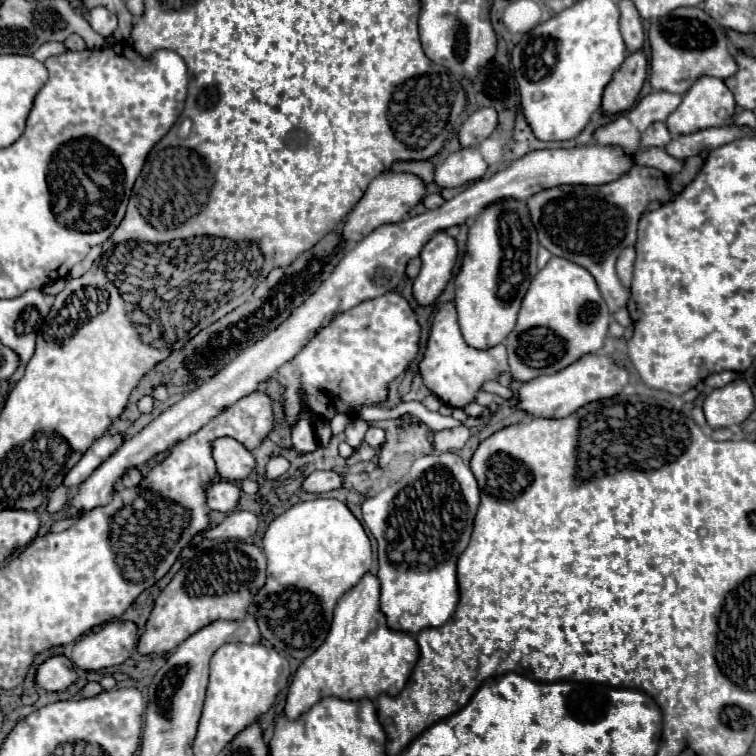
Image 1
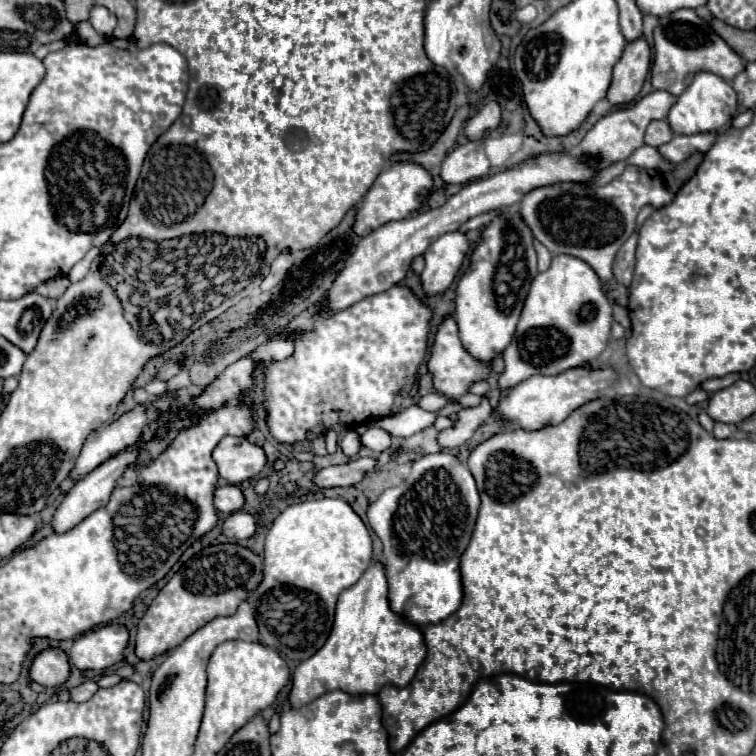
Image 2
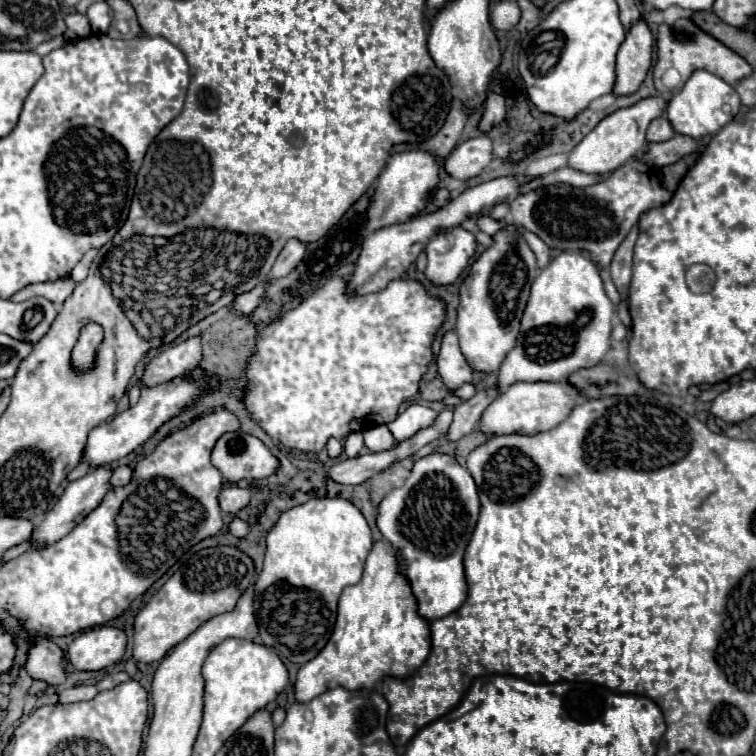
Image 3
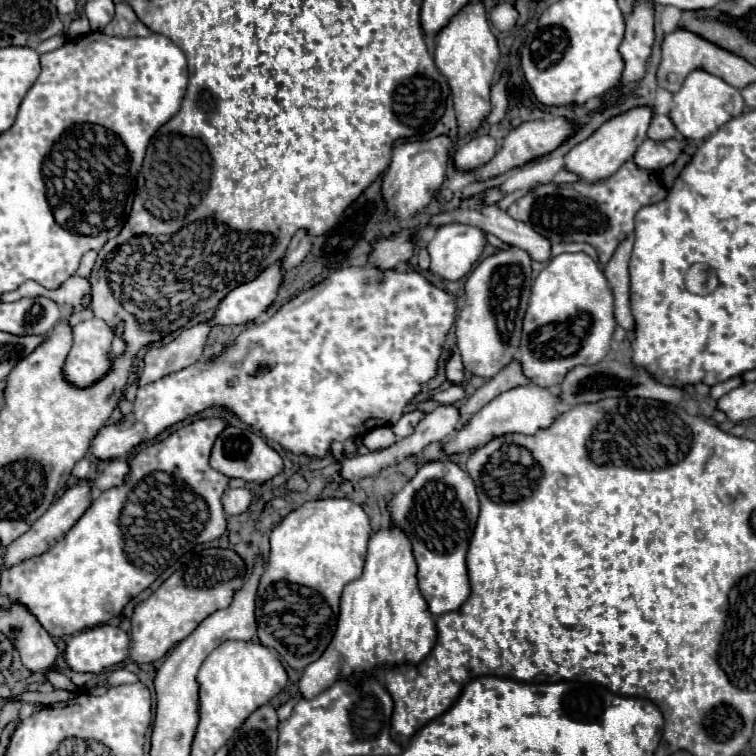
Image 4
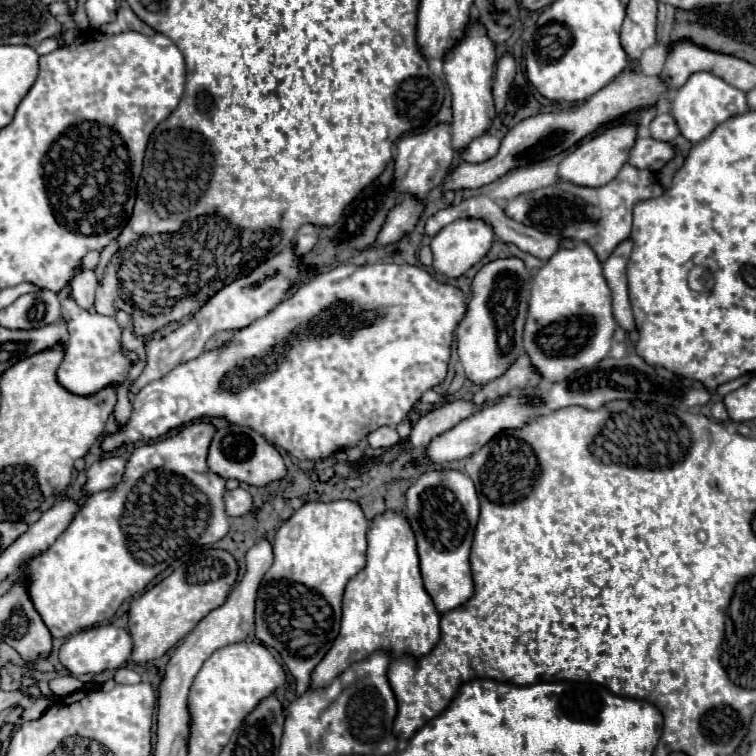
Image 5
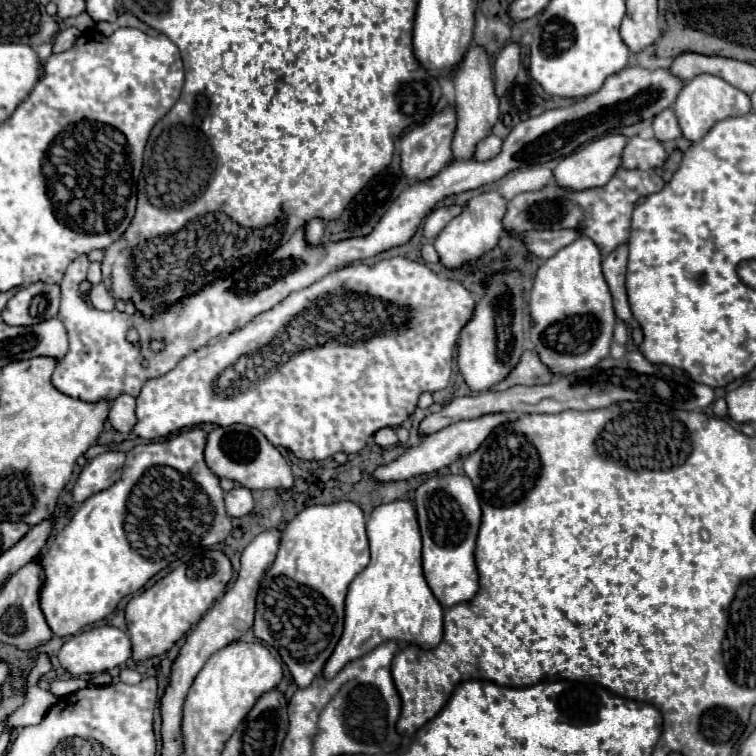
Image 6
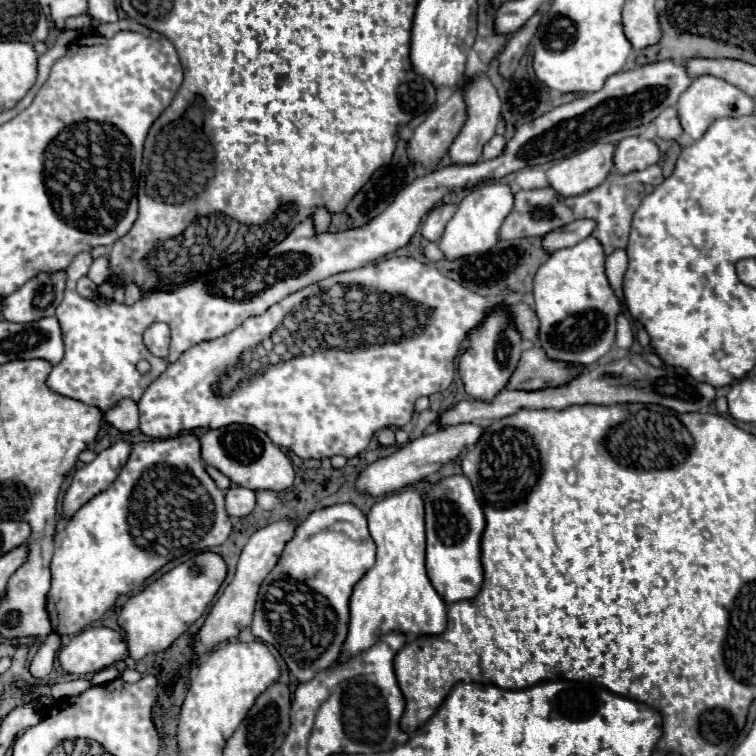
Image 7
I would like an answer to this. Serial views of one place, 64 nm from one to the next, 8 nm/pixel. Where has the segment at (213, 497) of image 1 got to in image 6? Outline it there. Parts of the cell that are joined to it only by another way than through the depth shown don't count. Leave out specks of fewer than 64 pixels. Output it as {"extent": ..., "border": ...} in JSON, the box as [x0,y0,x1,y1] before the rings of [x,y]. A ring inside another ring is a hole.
{"extent":[224,486,254,516],"border":[[[234,486],[230,492],[224,494],[224,500],[228,516],[246,516],[254,508],[252,492],[244,486]]]}

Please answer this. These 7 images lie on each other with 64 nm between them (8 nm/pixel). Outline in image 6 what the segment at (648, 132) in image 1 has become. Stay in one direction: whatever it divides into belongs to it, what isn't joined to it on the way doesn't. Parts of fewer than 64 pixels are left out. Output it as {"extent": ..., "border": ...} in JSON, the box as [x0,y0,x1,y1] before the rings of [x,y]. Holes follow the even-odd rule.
{"extent":[652,108,682,142],"border":[[[666,108],[664,112],[660,112],[654,120],[652,120],[652,128],[656,134],[656,140],[666,142],[666,140],[676,140],[682,136],[678,120],[674,116],[674,112],[670,108]]]}

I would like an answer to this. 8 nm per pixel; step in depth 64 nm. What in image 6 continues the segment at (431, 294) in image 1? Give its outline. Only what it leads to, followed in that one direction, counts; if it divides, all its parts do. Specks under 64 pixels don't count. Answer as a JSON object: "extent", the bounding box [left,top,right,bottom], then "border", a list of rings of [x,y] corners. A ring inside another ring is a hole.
{"extent":[434,190,508,268],"border":[[[486,190],[472,196],[464,204],[462,212],[452,218],[448,226],[440,232],[440,236],[434,240],[436,252],[440,254],[440,262],[446,268],[456,268],[456,264],[464,264],[464,260],[474,260],[476,256],[484,256],[484,252],[490,252],[502,236],[502,218],[506,214],[506,204],[508,200],[496,190]]]}

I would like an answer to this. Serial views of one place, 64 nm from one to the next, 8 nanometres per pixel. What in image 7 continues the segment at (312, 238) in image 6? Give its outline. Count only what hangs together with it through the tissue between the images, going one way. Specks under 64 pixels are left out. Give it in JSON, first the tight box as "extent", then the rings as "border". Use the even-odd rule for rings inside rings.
{"extent":[314,206,332,232],"border":[[[320,206],[320,208],[314,212],[314,224],[316,224],[316,230],[318,230],[318,232],[328,230],[330,218],[332,218],[332,214],[330,214],[324,206]]]}

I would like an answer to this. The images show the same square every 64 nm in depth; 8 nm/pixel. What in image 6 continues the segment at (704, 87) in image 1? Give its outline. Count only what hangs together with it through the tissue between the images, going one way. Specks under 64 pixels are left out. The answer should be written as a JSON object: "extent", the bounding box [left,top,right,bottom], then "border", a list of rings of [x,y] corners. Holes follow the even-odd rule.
{"extent":[674,74,752,142],"border":[[[700,74],[700,76],[692,78],[690,82],[686,82],[686,86],[682,88],[682,92],[678,94],[678,100],[674,104],[674,112],[676,112],[678,124],[682,128],[682,134],[690,142],[704,138],[708,128],[712,128],[712,124],[716,124],[724,118],[730,118],[730,116],[748,114],[750,110],[752,110],[752,104],[750,104],[748,94],[744,94],[742,90],[734,88],[726,80],[712,76],[712,74]]]}

